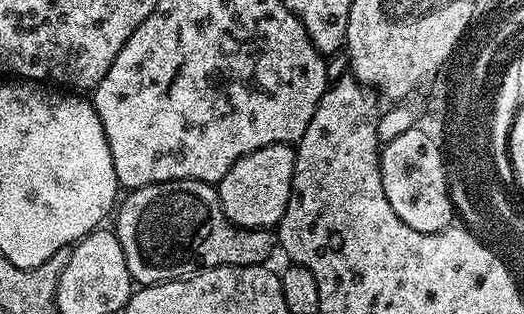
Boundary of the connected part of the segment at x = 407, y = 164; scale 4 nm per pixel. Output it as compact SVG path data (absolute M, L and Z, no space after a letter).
M406 130L381 147L380 165L384 196L388 196L392 212L396 212L408 228L416 228L416 232L440 232L441 228L436 226L436 202L442 202L443 188L440 186L448 185L448 166L443 156L422 134L409 134Z

